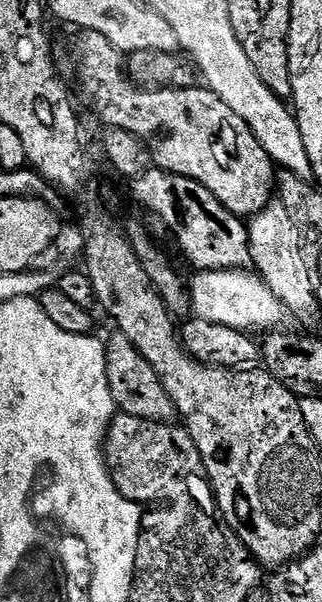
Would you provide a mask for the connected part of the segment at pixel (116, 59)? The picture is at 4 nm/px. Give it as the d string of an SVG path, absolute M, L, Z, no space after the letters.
M80 30L75 39L71 55L75 58L75 79L83 99L95 110L95 115L107 129L125 129L133 133L147 146L151 162L158 170L172 171L175 175L189 177L200 183L225 209L240 217L258 215L268 203L272 202L271 186L275 183L277 168L271 158L261 149L261 145L241 117L203 85L189 89L153 89L148 91L136 87L127 78L124 52L118 51L105 36L96 31Z

